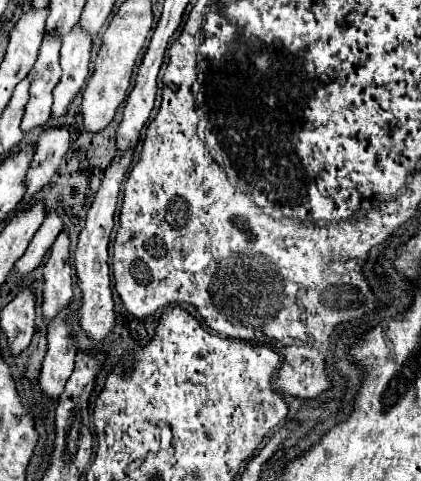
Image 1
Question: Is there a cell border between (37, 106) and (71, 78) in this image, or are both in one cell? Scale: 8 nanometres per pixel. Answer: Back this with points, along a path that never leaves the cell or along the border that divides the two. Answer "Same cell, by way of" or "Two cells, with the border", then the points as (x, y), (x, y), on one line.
Two cells, with the border (52, 122), (53, 90), (60, 82), (62, 76), (60, 65), (62, 37)

